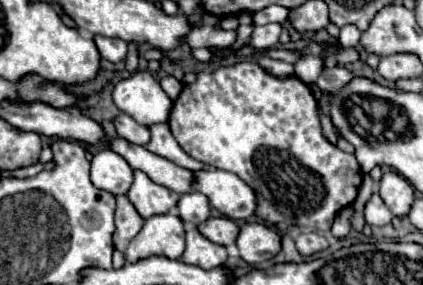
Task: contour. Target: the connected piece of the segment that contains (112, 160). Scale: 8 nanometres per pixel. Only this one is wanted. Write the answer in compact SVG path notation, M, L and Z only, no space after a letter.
M105 148L99 150L91 160L91 182L93 186L111 194L127 194L133 184L133 170L123 156Z

